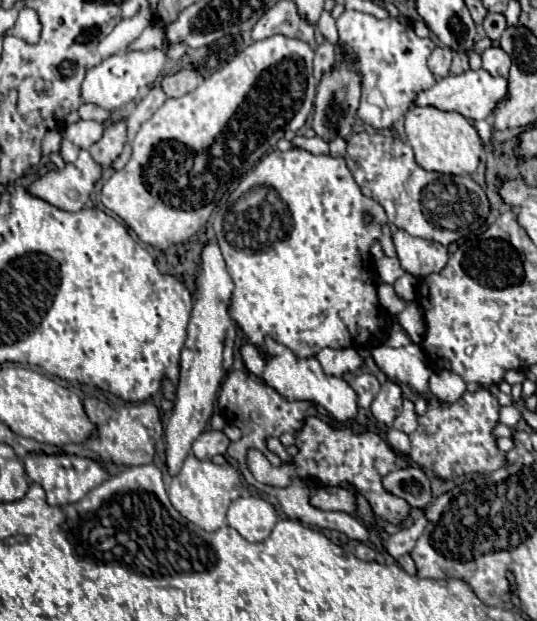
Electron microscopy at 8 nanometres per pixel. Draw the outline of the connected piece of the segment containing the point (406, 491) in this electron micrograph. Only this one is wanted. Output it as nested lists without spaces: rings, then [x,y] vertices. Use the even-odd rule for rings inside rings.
[[[416,466],[390,472],[388,476],[384,476],[382,482],[388,492],[394,492],[396,496],[404,498],[414,508],[424,508],[432,498],[430,482],[426,474]]]

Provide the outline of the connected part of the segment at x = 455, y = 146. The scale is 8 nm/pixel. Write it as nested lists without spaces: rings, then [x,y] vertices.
[[[414,106],[406,112],[406,136],[408,144],[416,154],[416,162],[424,170],[434,170],[442,174],[474,174],[480,164],[480,154],[484,152],[482,140],[476,134],[476,128],[456,112],[442,112],[432,106]]]

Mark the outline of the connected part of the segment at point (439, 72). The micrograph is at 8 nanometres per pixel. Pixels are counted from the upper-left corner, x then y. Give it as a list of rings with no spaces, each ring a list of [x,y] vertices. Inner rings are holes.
[[[436,48],[432,52],[432,56],[428,58],[428,66],[436,78],[448,76],[450,64],[452,64],[452,50],[448,50],[448,48]]]

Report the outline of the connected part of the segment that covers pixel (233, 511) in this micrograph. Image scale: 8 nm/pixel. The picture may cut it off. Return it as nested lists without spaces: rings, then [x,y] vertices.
[[[242,496],[228,508],[228,524],[248,542],[262,542],[270,536],[278,514],[274,506],[260,496]]]

